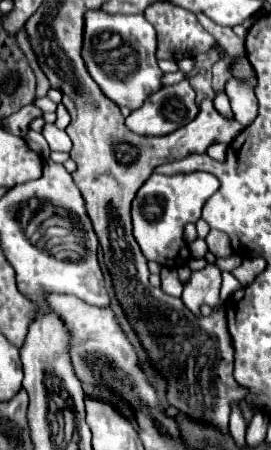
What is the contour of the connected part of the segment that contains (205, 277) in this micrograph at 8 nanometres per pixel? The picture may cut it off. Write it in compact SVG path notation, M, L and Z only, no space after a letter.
M206 265L204 269L194 271L190 279L184 283L182 301L190 311L196 311L196 313L202 303L210 307L223 306L224 301L220 297L221 285L220 269L214 265Z

